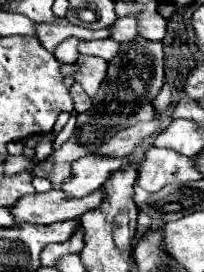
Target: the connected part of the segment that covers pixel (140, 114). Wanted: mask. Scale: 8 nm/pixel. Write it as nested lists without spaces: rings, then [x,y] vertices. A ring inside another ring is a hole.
[[[135,37],[127,45],[121,47],[117,57],[111,59],[107,77],[103,79],[97,95],[93,97],[93,105],[89,111],[77,115],[77,127],[73,135],[55,149],[47,159],[43,159],[33,175],[35,177],[47,177],[55,189],[61,189],[61,183],[71,173],[71,163],[83,155],[95,153],[95,149],[109,141],[115,133],[121,129],[127,129],[139,121],[151,121],[157,117],[153,101],[157,93],[163,87],[163,43],[161,41],[149,41],[143,37]]]

